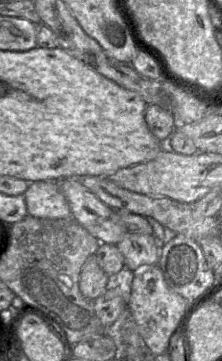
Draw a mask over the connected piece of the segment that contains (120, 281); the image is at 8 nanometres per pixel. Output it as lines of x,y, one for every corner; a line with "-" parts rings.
124,265
120,272
109,276
106,290
93,300
95,313
104,327
111,326
128,307
133,276
134,272

